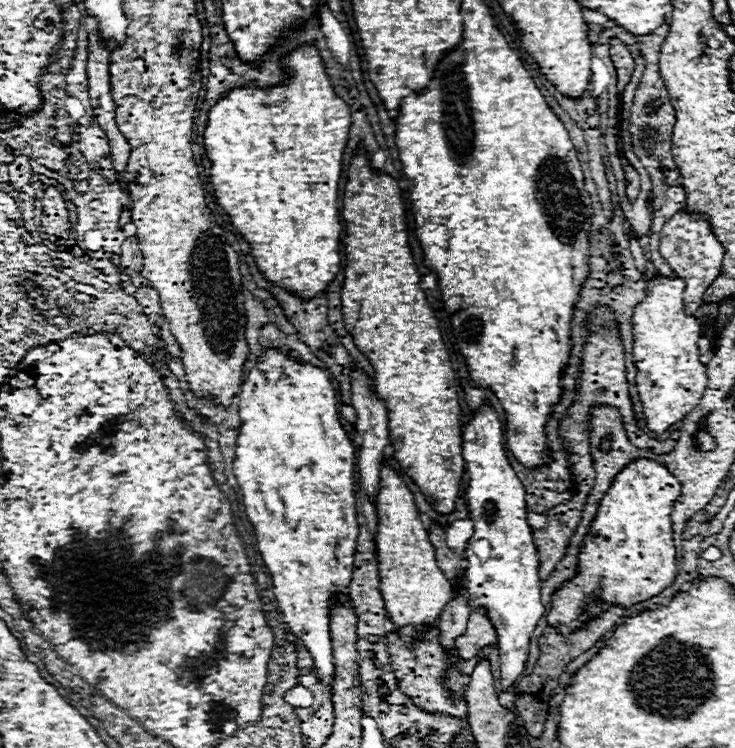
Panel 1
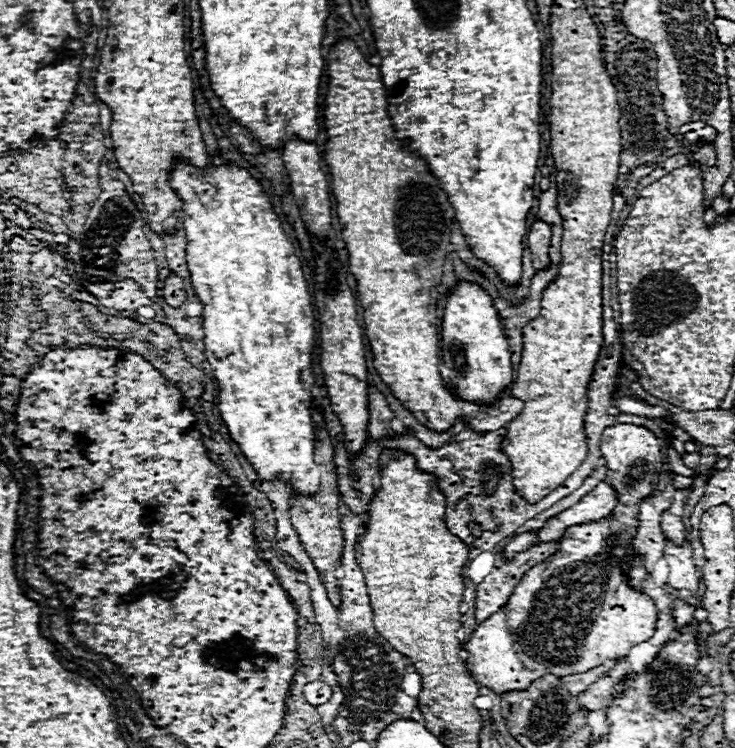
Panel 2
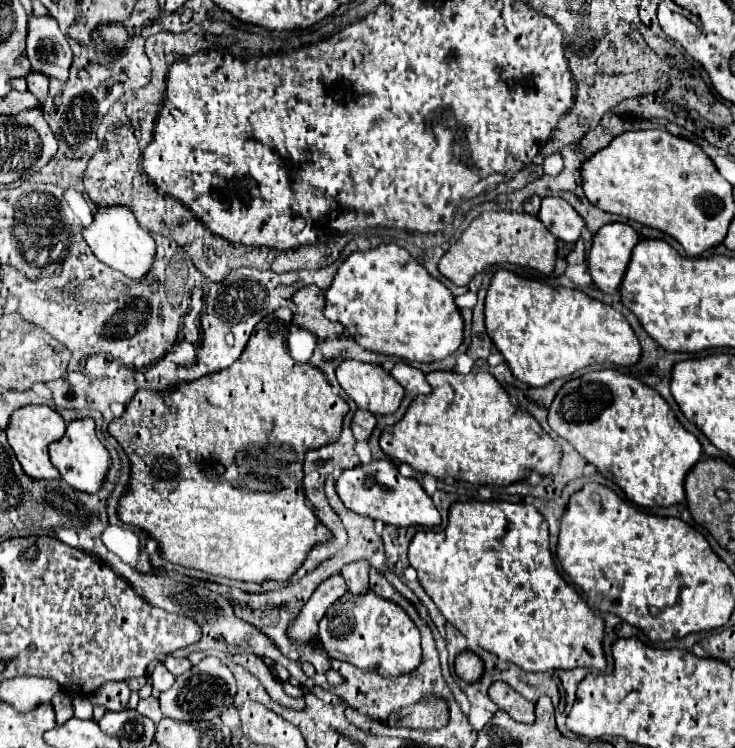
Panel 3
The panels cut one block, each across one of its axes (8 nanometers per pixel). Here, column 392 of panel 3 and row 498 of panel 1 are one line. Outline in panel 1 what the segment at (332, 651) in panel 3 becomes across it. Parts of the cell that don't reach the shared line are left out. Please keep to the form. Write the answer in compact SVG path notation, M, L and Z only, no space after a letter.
M636 460L628 464L616 478L606 496L602 498L598 506L598 516L594 518L594 524L590 526L590 532L584 538L584 544L580 548L580 566L578 576L574 580L568 580L558 592L554 592L552 608L546 614L548 624L554 624L558 632L570 634L578 624L584 624L586 620L598 616L606 606L590 606L590 604L634 604L644 602L656 594L660 594L664 588L668 588L676 578L676 548L672 538L672 522L670 512L680 496L680 482L658 462L652 460Z

